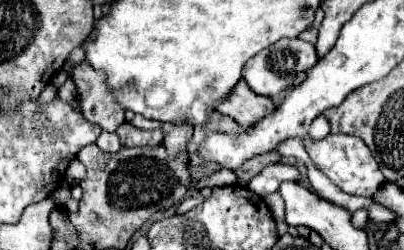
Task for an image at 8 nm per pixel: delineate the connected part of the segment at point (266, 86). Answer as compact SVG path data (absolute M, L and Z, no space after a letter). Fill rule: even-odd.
M281 38L279 42L275 42L271 48L265 48L263 52L259 52L259 56L255 56L255 60L249 60L247 68L245 68L245 80L247 84L253 88L255 94L261 96L279 96L281 92L289 90L295 82L295 78L303 72L309 70L317 64L317 52L313 44L307 44L299 38Z

